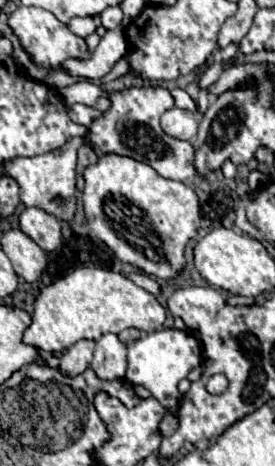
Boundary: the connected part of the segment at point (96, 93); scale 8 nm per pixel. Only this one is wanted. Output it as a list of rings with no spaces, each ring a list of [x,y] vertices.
[[[76,82],[72,86],[58,88],[58,94],[64,98],[66,106],[72,106],[76,102],[86,104],[86,106],[94,106],[100,96],[106,96],[106,92],[100,90],[100,86],[96,86],[92,82]]]

